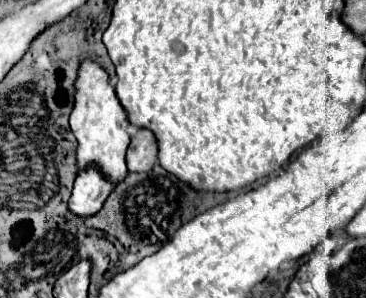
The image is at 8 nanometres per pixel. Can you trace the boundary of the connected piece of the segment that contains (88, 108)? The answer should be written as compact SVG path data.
M92 59L80 61L78 77L76 77L76 93L74 93L74 107L70 113L70 127L78 139L78 165L84 167L92 161L112 177L112 181L120 181L124 173L128 173L124 155L130 145L130 135L126 131L128 115L120 105L114 85L102 65Z

